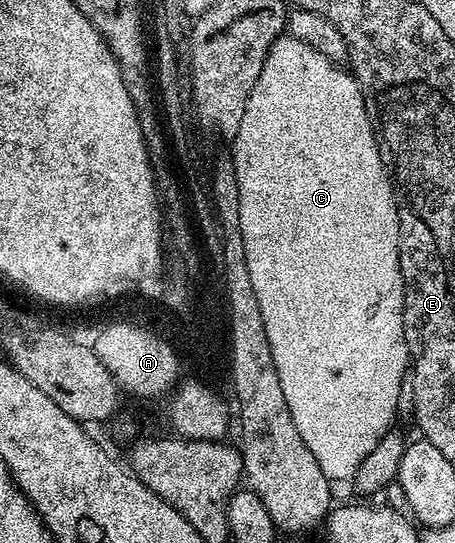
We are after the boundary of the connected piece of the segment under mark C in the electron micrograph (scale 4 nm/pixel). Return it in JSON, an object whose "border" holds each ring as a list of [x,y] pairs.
{"border":[[[282,37],[273,42],[259,81],[251,89],[247,109],[243,109],[243,121],[239,133],[231,141],[231,154],[235,177],[239,181],[239,225],[242,227],[247,268],[251,275],[252,288],[255,289],[259,303],[289,303],[289,321],[285,333],[281,335],[281,357],[273,359],[279,373],[279,385],[283,385],[283,397],[287,397],[287,409],[291,409],[291,421],[299,429],[299,437],[315,453],[319,469],[331,481],[347,480],[353,477],[360,463],[394,426],[393,414],[397,411],[397,402],[401,399],[401,382],[406,382],[407,368],[411,360],[403,333],[403,309],[405,308],[405,282],[399,269],[399,217],[397,202],[393,196],[393,182],[389,180],[381,154],[377,148],[377,138],[373,136],[373,126],[364,102],[345,103],[341,95],[325,96],[325,87],[321,84],[320,62],[304,63],[300,55],[309,55],[308,44],[292,37]]]}

